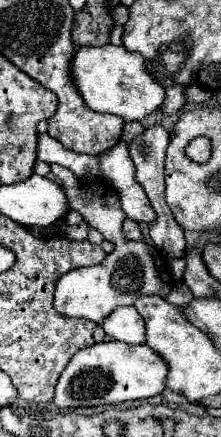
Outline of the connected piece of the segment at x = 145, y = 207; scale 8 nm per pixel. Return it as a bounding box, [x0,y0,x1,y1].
[100,141,156,223]

